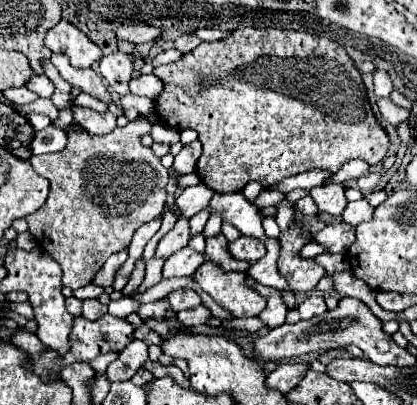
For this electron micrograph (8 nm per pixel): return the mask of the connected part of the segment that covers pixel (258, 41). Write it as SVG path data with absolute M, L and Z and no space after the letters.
M244 27L236 29L222 41L203 41L192 53L182 55L170 65L154 69L154 75L164 81L164 91L156 99L154 107L156 115L160 123L168 127L190 127L198 131L202 155L196 163L196 171L216 193L242 191L246 181L260 181L266 187L272 187L284 177L306 173L310 169L338 171L350 159L364 159L370 165L378 165L386 157L390 139L374 113L366 113L366 117L362 117L362 121L354 121L354 125L350 125L350 121L338 121L338 117L326 117L330 115L330 99L318 99L316 71L322 69L326 73L328 63L290 57L290 53L302 53L310 41L314 41L314 35L304 31Z

